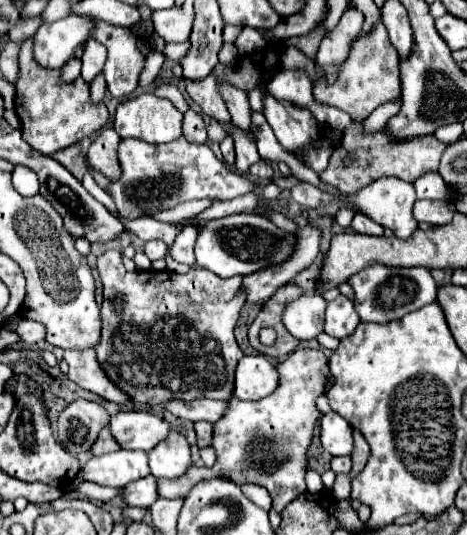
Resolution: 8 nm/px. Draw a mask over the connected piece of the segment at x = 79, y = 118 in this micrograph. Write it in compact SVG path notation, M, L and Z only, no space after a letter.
M27 39L19 53L19 79L17 89L17 115L21 119L23 139L39 153L51 155L63 147L69 147L83 137L97 133L109 123L109 111L105 103L93 103L89 85L77 77L73 83L61 79L61 69L41 67L33 59L33 39Z

